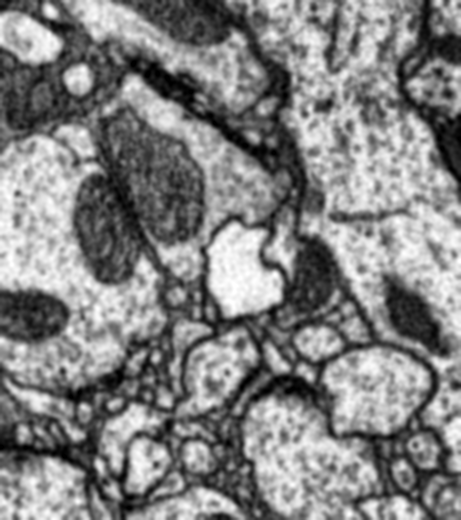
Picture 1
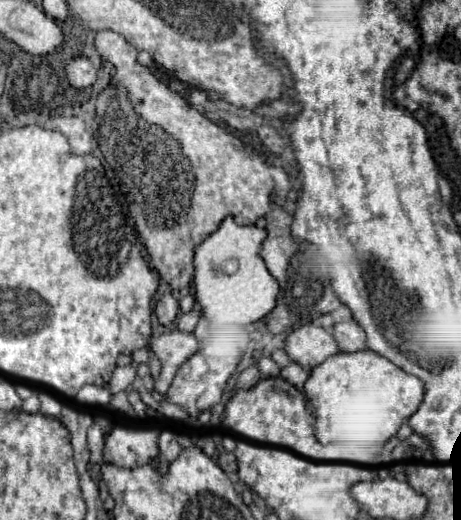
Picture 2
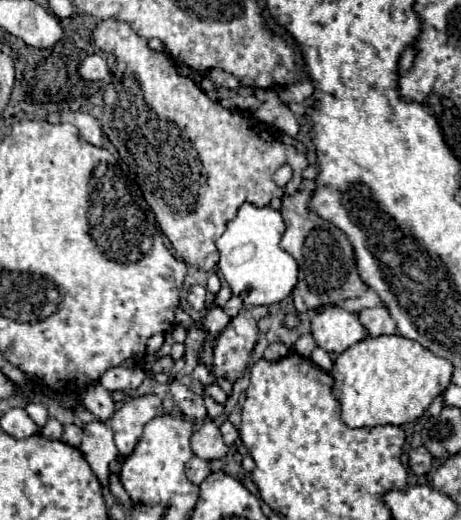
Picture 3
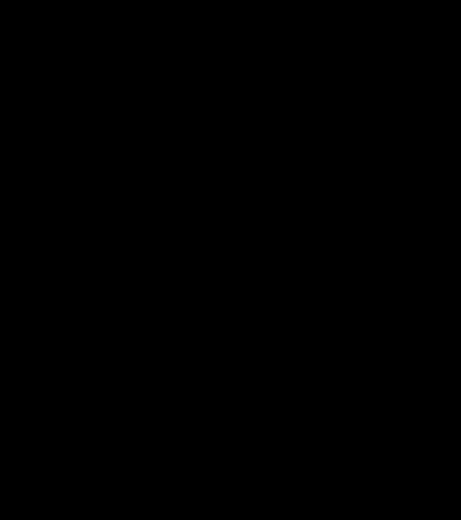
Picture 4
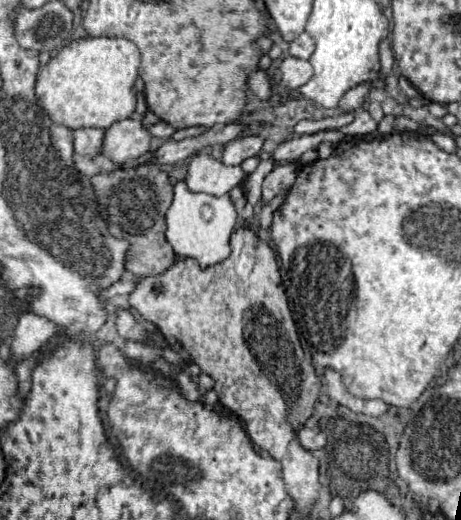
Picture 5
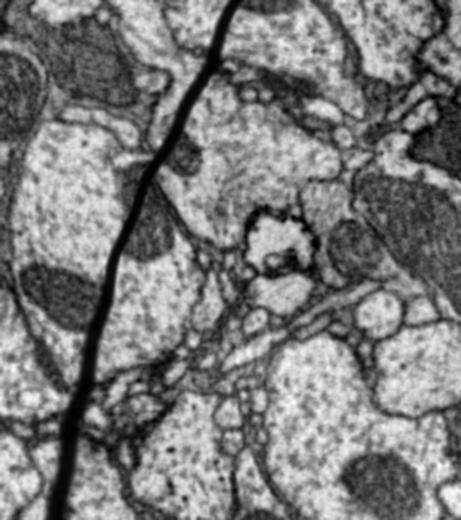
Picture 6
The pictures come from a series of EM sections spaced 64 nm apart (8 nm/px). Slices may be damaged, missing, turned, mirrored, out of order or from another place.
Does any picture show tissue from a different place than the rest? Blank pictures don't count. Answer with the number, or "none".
none

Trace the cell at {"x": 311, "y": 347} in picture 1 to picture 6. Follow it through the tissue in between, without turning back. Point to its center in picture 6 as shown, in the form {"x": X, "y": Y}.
{"x": 378, "y": 316}

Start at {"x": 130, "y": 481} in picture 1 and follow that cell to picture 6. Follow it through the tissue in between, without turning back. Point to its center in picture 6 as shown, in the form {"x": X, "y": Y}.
{"x": 184, "y": 470}

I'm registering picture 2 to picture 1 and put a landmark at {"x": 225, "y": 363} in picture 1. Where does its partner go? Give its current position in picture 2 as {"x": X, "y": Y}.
{"x": 211, "y": 374}

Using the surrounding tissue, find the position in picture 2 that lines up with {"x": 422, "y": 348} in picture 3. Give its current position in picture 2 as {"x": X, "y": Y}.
{"x": 396, "y": 367}

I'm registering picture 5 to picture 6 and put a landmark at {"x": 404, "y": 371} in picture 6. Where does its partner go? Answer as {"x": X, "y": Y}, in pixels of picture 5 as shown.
{"x": 110, "y": 83}

